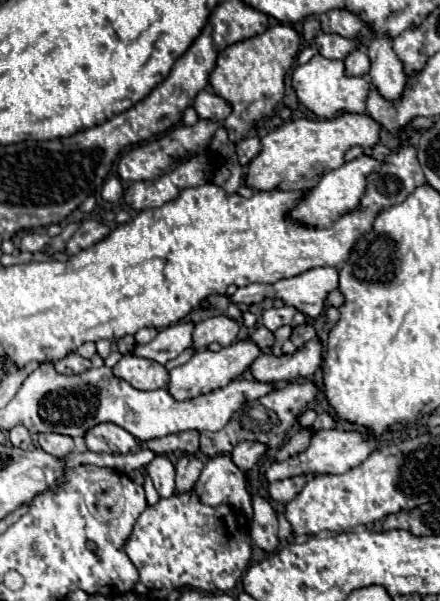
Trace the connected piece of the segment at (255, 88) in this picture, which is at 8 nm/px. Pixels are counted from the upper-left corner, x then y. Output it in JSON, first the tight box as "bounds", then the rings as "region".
{"bounds":[210,24,300,142],"region":[[[282,24],[268,28],[260,36],[242,40],[238,44],[232,44],[232,46],[220,50],[218,60],[216,60],[216,68],[210,74],[210,86],[212,86],[214,94],[218,94],[220,98],[224,98],[232,106],[230,116],[224,120],[224,128],[228,130],[232,142],[240,142],[246,136],[246,132],[252,128],[254,122],[258,122],[258,120],[262,120],[262,118],[266,118],[266,116],[272,114],[274,106],[284,96],[284,74],[292,66],[298,50],[300,50],[300,36],[298,36],[298,32],[292,26],[282,26]]]}

